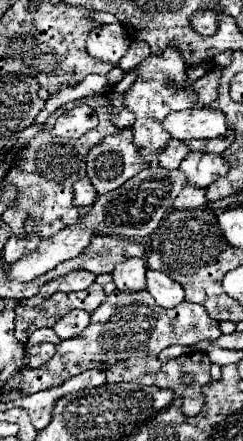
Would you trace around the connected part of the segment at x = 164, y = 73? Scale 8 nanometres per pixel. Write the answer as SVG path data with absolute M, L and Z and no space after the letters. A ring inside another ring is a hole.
M170 44L160 56L152 54L146 58L134 68L134 72L138 72L138 78L132 82L128 92L124 92L122 104L136 116L134 144L138 148L138 154L148 162L148 168L158 168L158 156L170 142L170 136L162 136L162 120L174 110L194 108L198 104L198 94L194 92L188 78L188 64L174 44Z

